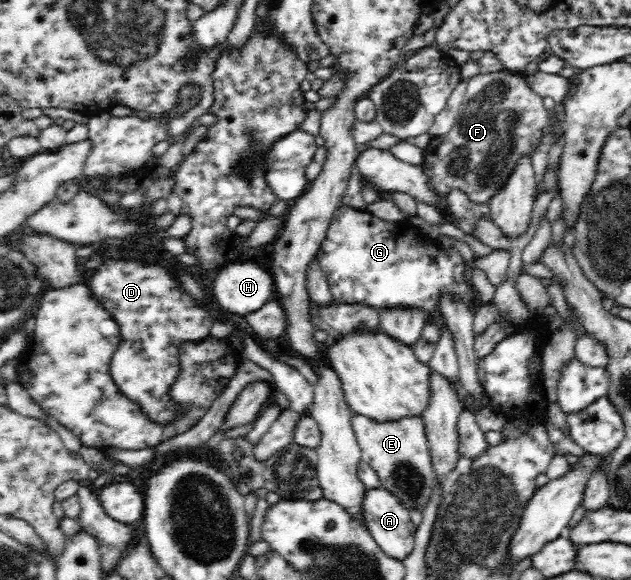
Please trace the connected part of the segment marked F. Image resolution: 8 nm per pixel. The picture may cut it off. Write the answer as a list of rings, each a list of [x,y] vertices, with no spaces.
[[[507,69],[490,73],[479,73],[470,78],[453,128],[434,137],[432,143],[424,149],[422,167],[432,190],[445,196],[455,189],[461,189],[475,203],[485,203],[505,184],[517,159],[523,153],[533,154],[543,129],[547,126],[552,111],[543,107],[543,97],[529,85],[527,75]]]

